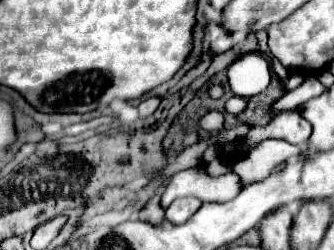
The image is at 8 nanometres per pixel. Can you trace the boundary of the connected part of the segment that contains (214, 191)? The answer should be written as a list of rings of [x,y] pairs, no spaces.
[[[201,162],[189,170],[181,170],[171,176],[169,190],[161,196],[161,206],[167,208],[175,198],[195,196],[201,202],[227,202],[241,190],[239,176],[235,172],[223,176],[211,176],[207,164]]]

